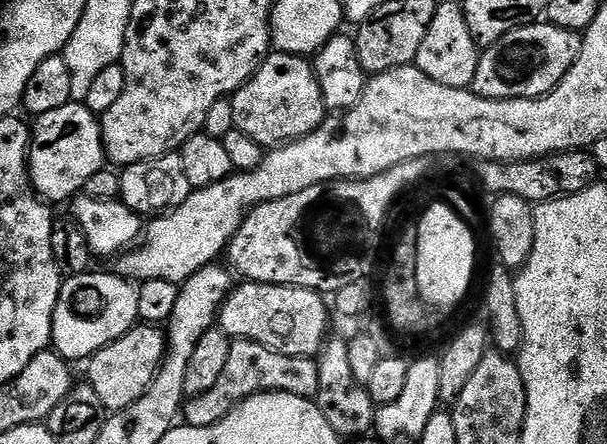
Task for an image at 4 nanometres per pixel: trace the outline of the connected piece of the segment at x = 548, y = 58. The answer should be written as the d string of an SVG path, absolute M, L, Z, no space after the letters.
M535 21L527 27L518 27L481 52L472 90L475 95L485 99L538 99L560 85L568 69L572 69L572 65L578 60L581 48L582 35L579 32L557 27L555 23Z

